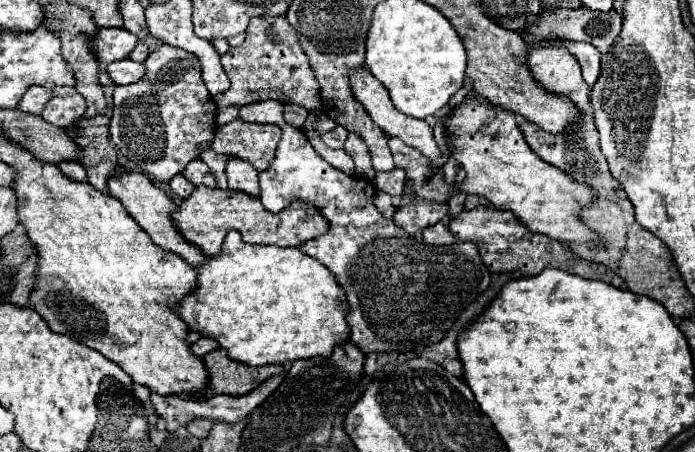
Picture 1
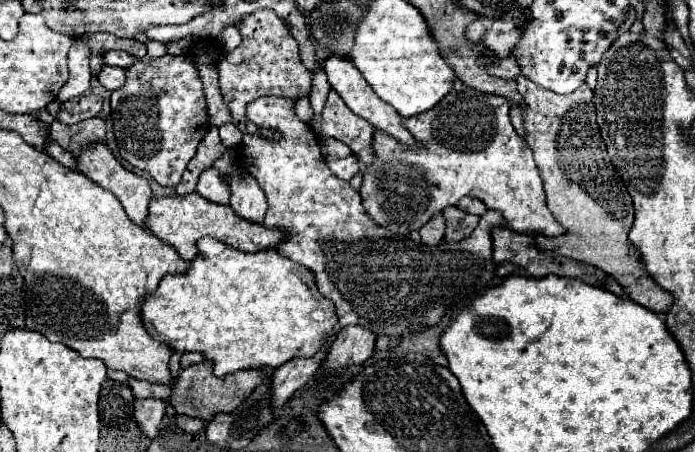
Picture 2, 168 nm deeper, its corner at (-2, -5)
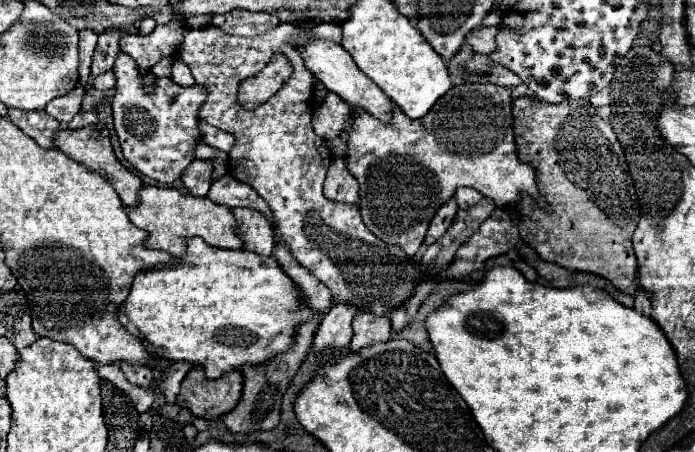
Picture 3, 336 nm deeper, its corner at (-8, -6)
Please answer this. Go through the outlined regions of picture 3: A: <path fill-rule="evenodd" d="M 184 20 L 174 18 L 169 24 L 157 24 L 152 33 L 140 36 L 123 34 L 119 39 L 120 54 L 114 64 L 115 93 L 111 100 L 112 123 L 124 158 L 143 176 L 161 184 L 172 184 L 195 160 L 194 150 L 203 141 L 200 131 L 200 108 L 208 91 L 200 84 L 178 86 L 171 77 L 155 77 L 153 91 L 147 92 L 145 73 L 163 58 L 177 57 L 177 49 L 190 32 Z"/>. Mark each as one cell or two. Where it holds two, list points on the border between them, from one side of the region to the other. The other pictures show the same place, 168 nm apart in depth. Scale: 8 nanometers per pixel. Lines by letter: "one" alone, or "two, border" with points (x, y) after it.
A: two, border (120, 51), (127, 53), (144, 73)

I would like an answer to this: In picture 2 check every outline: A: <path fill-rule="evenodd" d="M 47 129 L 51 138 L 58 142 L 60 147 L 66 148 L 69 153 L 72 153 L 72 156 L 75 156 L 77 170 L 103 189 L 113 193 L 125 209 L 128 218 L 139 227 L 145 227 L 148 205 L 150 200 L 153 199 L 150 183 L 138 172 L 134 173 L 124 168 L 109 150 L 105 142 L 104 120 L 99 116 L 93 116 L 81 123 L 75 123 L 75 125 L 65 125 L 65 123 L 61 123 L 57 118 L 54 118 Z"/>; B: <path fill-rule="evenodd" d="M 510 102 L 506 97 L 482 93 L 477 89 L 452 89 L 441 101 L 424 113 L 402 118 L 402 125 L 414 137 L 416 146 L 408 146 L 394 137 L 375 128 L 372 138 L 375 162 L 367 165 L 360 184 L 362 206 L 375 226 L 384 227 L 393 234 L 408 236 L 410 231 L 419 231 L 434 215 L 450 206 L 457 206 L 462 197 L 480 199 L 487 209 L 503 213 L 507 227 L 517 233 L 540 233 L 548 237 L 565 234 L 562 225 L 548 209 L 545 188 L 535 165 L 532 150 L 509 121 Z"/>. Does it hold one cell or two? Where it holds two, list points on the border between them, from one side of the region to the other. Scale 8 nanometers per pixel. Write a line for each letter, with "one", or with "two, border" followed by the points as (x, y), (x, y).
A: two, border (104, 140), (99, 139), (88, 144), (76, 156)
B: one

